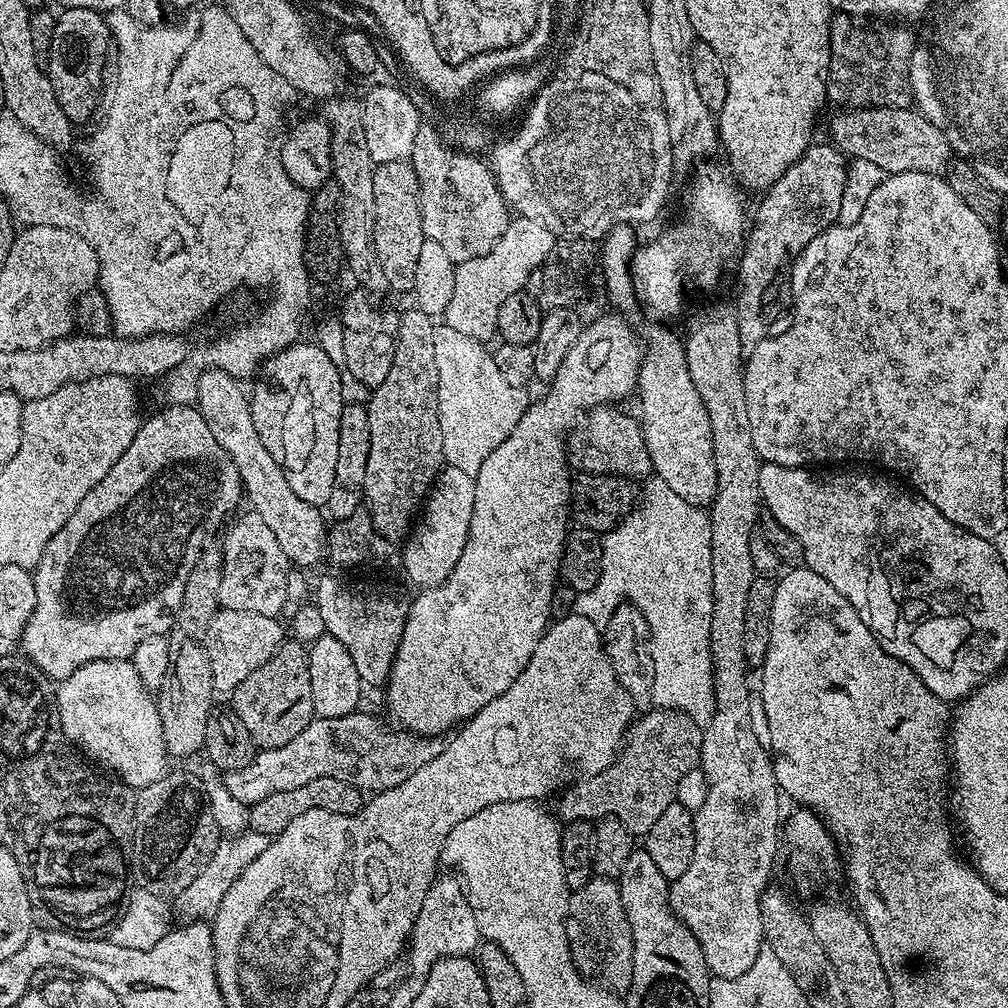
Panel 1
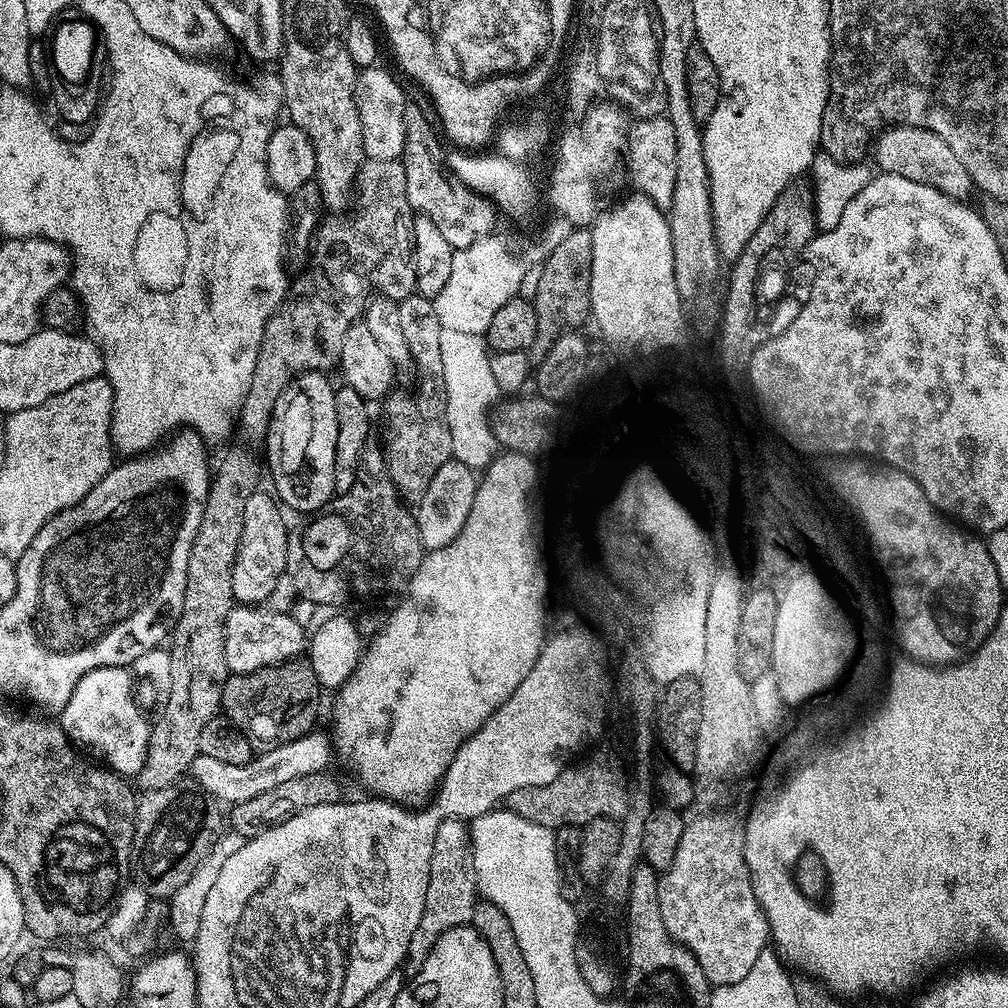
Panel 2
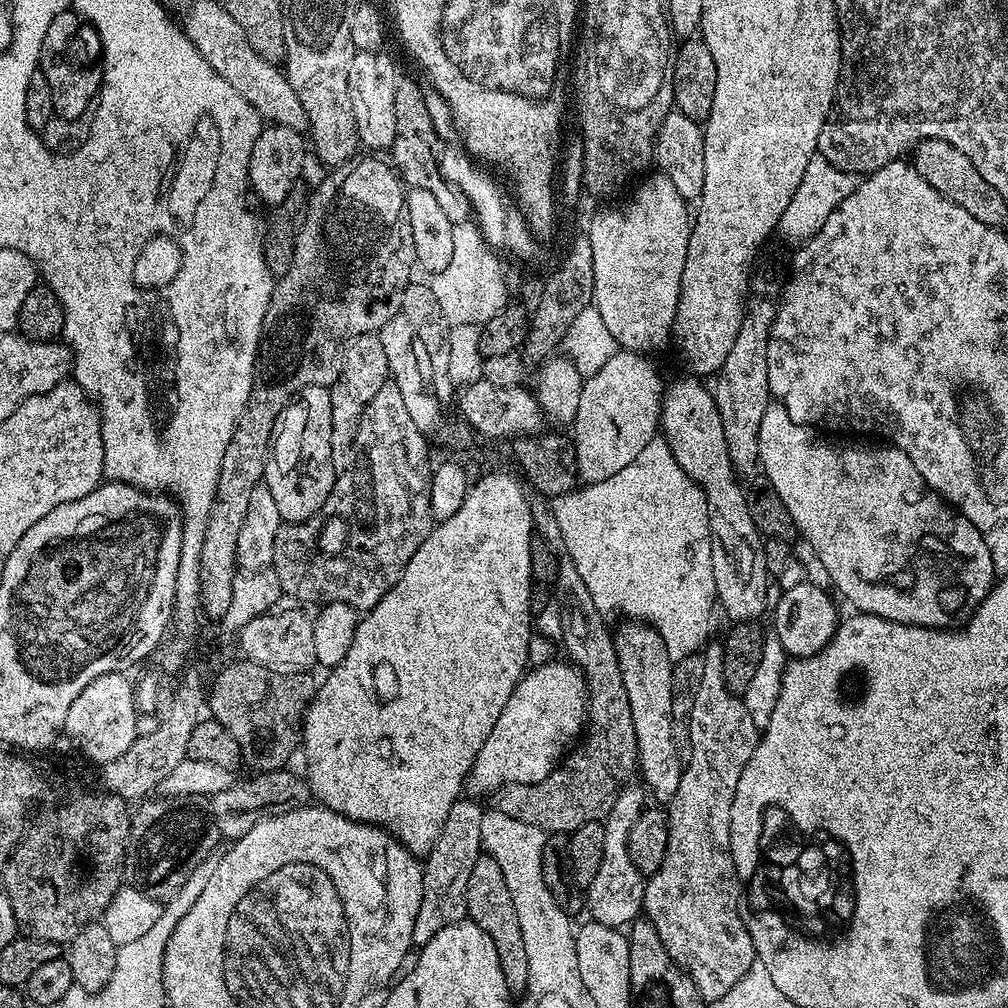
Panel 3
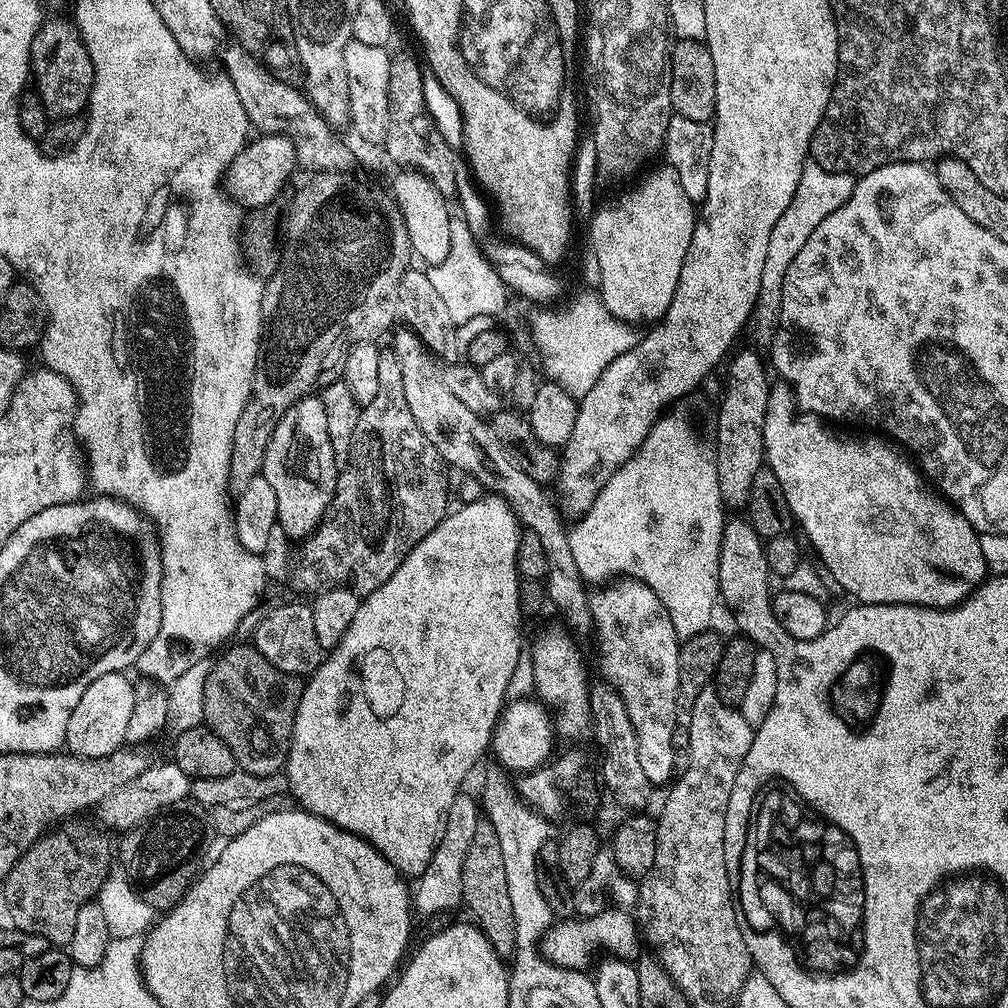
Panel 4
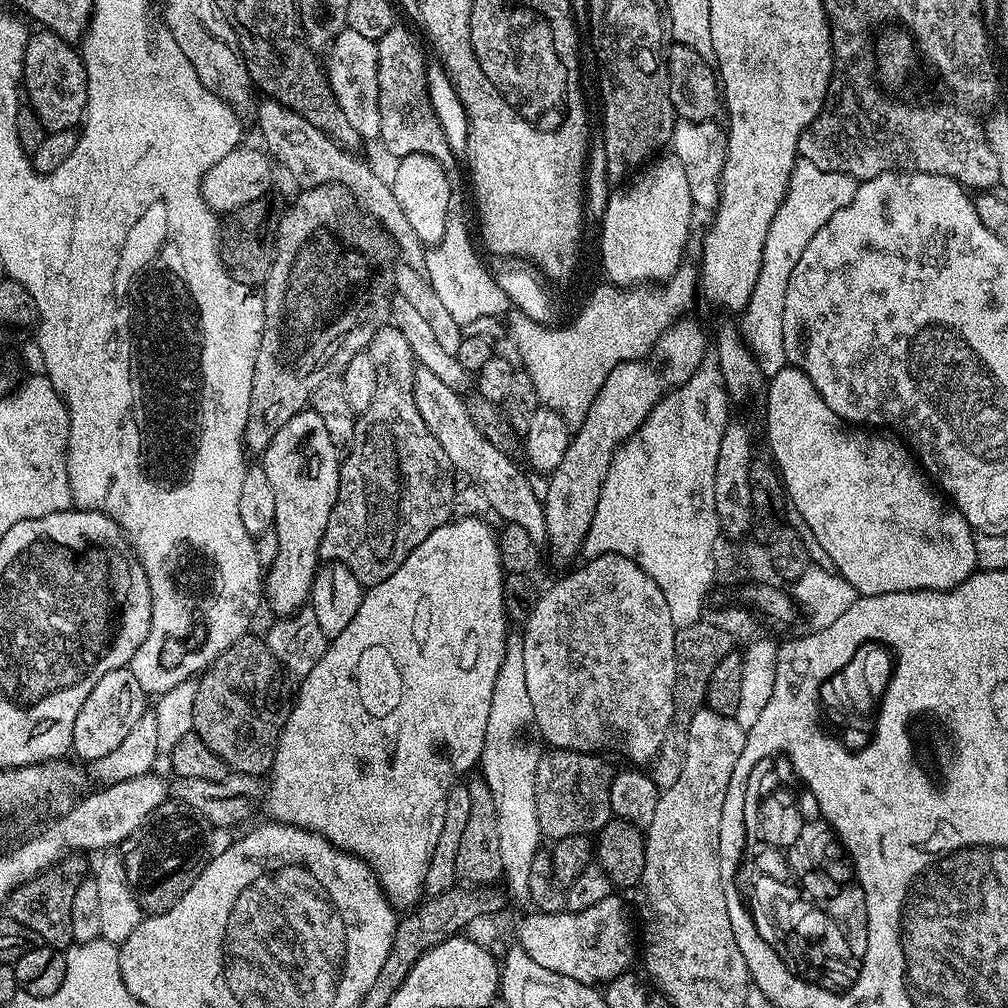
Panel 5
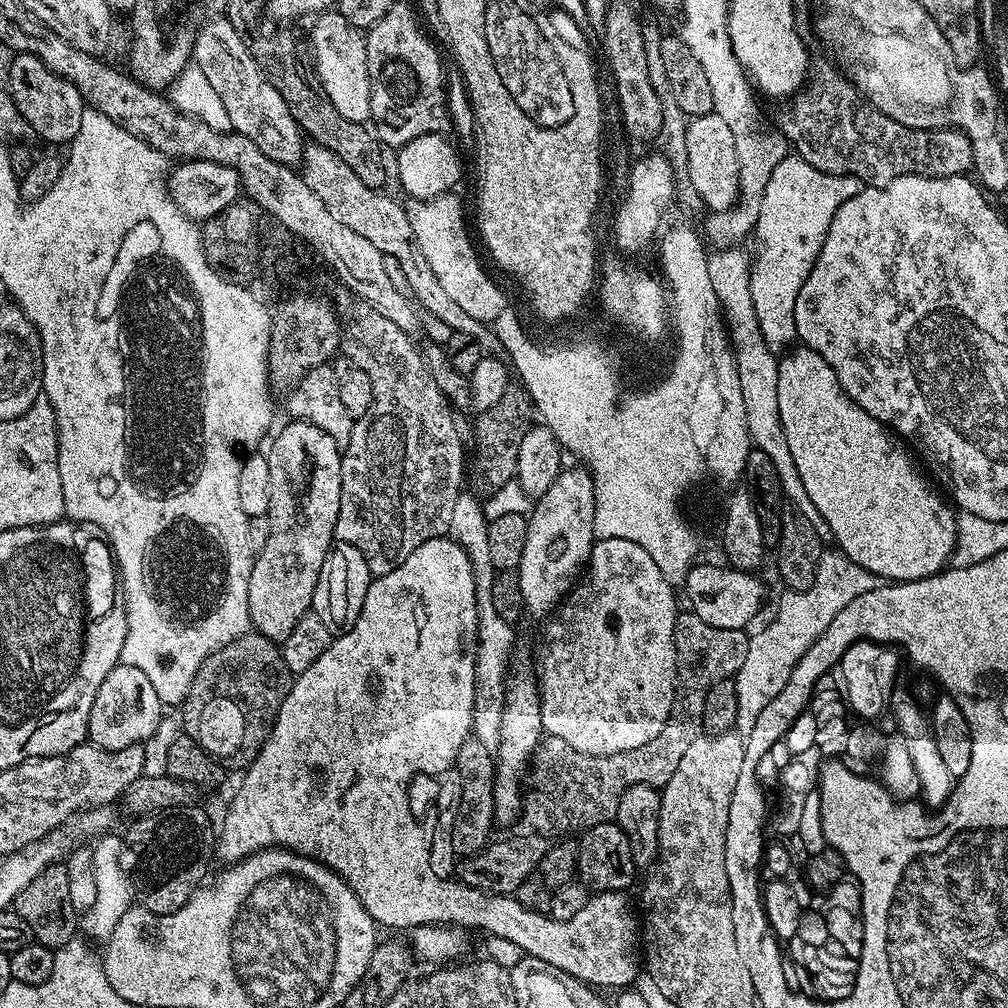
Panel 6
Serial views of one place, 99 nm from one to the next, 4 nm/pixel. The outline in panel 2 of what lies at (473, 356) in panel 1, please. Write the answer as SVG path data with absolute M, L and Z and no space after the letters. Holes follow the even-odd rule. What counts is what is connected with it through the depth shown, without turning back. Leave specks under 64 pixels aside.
M441 330L441 362L445 374L446 410L453 452L451 459L474 470L483 470L494 459L496 439L492 433L490 409L501 399L502 390L490 371L490 349L484 336L459 330Z

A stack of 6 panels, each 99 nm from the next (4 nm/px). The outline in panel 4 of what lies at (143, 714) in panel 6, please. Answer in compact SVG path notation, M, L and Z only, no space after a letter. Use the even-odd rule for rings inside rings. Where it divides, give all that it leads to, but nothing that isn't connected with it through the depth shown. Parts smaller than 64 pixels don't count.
M124 672L102 674L102 678L94 678L94 682L86 686L86 694L78 698L78 706L74 706L70 722L66 722L64 744L71 755L98 758L118 750L128 740L136 690L133 681L126 677Z

